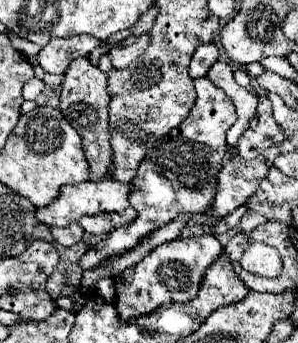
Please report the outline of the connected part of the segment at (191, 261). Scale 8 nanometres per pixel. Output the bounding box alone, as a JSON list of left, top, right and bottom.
[116,235,222,319]

